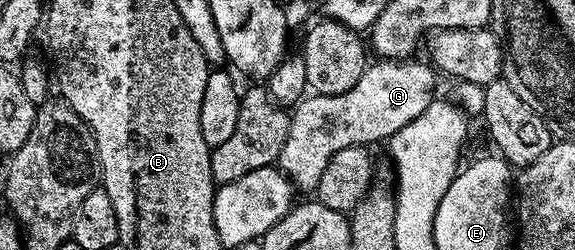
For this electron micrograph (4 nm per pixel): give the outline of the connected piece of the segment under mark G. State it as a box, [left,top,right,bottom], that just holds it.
[278,58,438,194]

